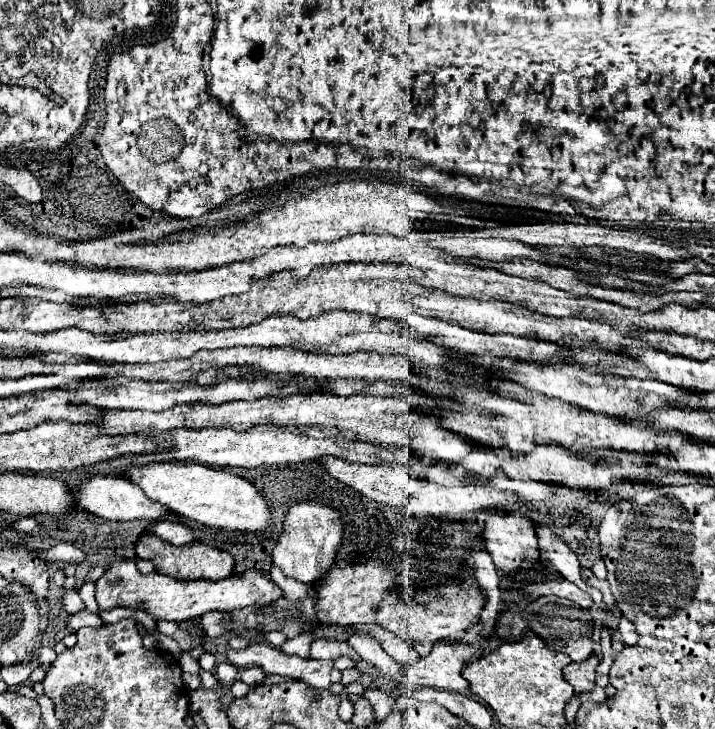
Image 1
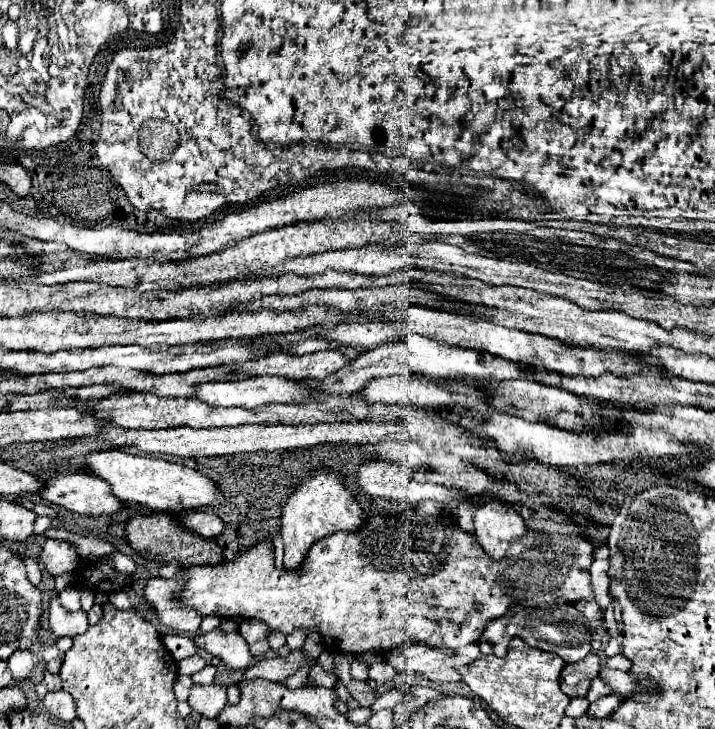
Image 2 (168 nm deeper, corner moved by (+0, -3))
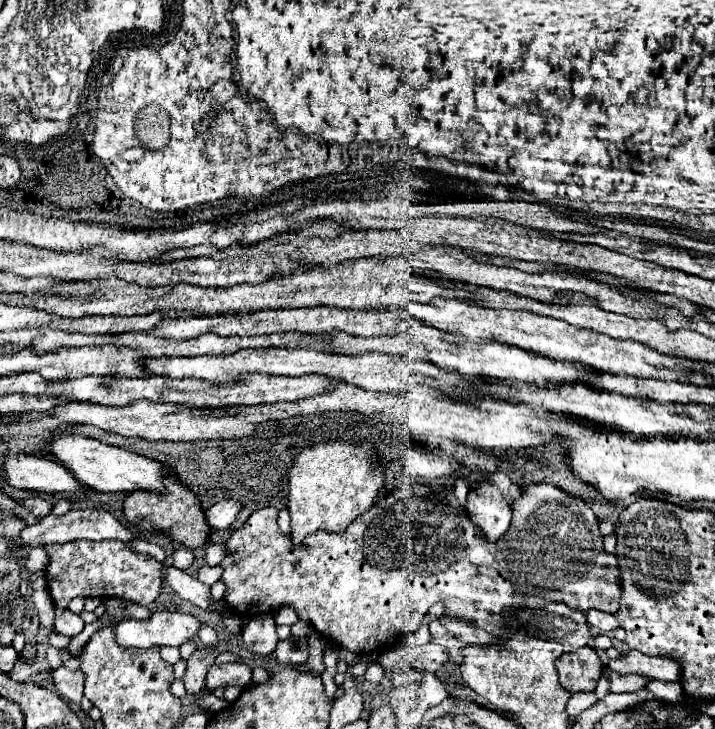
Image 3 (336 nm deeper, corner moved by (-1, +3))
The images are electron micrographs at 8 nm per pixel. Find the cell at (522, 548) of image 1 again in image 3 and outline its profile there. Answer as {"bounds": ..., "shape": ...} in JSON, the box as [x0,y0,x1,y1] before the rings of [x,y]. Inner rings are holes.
{"bounds":[466,481,512,541],"shape":[[[482,481],[470,489],[466,499],[468,517],[486,533],[488,541],[498,541],[510,527],[512,509],[494,483]]]}

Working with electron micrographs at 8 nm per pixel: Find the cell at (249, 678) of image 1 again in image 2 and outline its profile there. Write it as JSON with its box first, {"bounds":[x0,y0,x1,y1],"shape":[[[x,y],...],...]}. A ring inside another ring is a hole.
{"bounds":[243,651,303,683],"shape":[[[291,651],[289,657],[281,659],[281,657],[273,657],[273,659],[261,659],[255,665],[251,665],[245,673],[243,673],[243,681],[251,681],[251,679],[267,679],[267,681],[277,681],[283,683],[287,677],[291,677],[299,667],[303,665],[303,653],[299,651]]]}

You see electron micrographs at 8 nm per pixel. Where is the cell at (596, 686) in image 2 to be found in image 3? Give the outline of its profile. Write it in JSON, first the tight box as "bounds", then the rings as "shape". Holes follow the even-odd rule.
{"bounds":[610,671,652,693],"shape":[[[610,671],[610,693],[626,693],[626,691],[638,691],[644,689],[652,677],[644,675],[618,675]]]}

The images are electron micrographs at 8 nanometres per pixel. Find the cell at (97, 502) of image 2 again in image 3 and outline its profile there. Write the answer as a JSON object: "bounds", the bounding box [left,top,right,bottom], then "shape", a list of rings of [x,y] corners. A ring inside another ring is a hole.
{"bounds":[2,455,82,493],"shape":[[[12,455],[2,463],[4,481],[16,489],[42,493],[76,493],[82,489],[78,479],[56,461],[36,455]]]}

